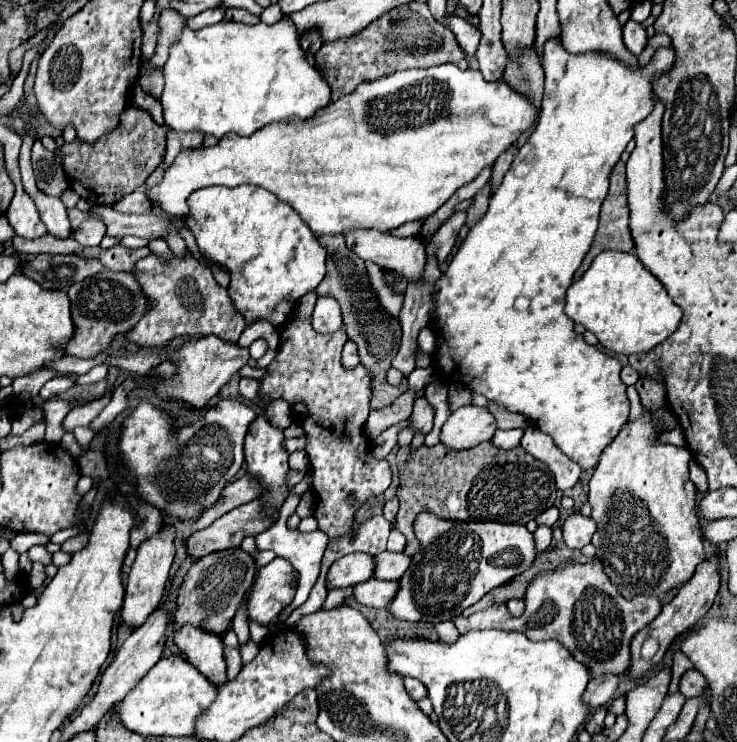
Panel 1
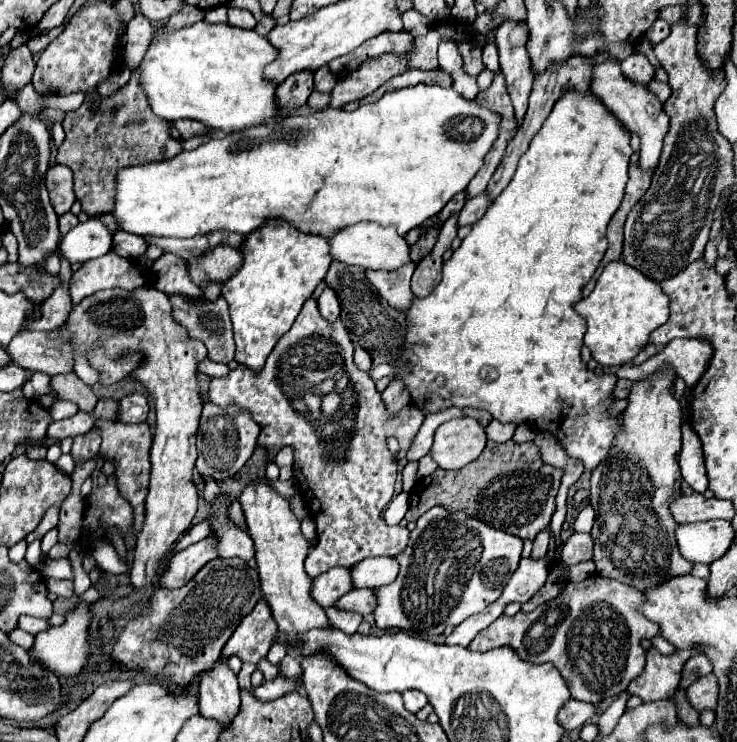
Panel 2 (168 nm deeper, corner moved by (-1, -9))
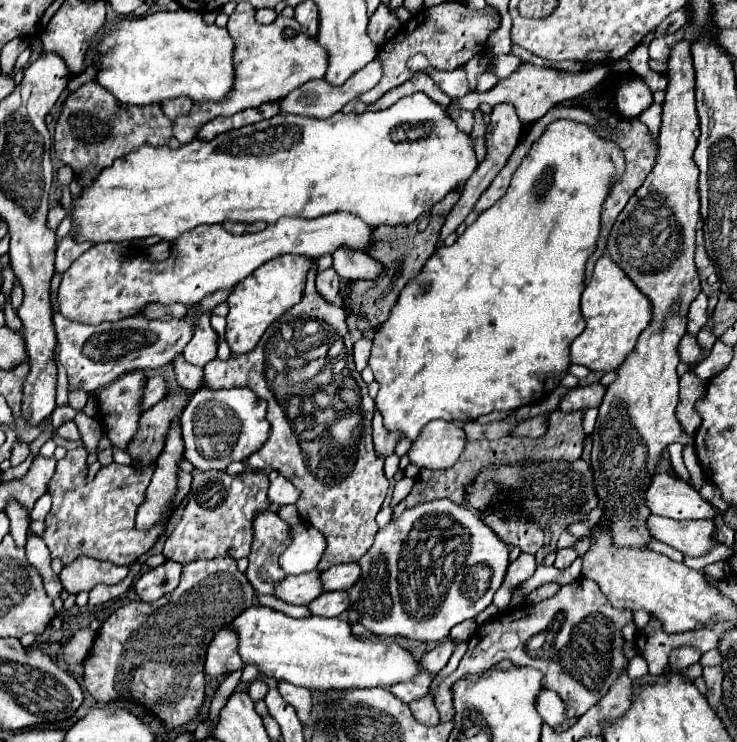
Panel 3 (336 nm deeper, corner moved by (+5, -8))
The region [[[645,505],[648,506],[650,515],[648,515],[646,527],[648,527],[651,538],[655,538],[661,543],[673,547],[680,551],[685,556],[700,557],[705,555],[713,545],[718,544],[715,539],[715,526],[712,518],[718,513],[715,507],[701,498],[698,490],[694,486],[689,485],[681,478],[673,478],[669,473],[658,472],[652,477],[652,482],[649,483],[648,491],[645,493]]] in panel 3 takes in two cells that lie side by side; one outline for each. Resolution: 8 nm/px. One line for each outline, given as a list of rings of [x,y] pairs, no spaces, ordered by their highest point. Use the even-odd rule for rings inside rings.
[[[663,470],[652,477],[645,493],[645,505],[650,514],[673,520],[712,519],[718,513],[694,486]]]
[[[653,514],[648,515],[646,522],[651,538],[689,557],[705,555],[718,544],[715,526],[712,519],[673,520]]]

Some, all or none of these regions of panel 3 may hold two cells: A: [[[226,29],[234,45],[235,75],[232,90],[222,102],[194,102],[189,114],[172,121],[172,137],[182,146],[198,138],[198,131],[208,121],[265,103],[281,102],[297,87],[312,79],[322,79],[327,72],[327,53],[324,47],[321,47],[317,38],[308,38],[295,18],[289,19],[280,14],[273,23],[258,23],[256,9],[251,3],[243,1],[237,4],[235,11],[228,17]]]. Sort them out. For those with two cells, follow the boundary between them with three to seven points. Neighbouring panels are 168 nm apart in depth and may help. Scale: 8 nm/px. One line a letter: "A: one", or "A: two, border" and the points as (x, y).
A: one

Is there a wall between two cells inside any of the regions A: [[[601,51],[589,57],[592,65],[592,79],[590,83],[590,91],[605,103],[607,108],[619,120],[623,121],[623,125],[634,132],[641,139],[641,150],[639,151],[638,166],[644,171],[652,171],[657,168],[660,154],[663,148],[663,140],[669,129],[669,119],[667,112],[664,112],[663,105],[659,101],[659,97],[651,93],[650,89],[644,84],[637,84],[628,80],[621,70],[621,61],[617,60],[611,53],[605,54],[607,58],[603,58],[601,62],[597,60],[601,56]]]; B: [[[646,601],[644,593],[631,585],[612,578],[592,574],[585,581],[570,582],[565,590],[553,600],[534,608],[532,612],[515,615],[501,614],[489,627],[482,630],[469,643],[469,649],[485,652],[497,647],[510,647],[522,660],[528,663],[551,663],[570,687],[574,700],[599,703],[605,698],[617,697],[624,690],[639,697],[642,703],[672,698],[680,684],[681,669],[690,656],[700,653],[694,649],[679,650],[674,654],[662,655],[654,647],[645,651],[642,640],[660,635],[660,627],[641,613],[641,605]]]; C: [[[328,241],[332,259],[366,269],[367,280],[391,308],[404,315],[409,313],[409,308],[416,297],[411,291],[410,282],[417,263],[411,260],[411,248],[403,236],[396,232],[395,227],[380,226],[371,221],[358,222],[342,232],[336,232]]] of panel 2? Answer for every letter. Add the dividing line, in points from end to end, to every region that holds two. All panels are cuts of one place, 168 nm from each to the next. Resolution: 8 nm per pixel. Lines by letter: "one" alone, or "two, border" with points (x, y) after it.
A: one
B: two, border (646, 651), (644, 668), (628, 685), (627, 689)
C: two, border (412, 261), (394, 270), (366, 269)

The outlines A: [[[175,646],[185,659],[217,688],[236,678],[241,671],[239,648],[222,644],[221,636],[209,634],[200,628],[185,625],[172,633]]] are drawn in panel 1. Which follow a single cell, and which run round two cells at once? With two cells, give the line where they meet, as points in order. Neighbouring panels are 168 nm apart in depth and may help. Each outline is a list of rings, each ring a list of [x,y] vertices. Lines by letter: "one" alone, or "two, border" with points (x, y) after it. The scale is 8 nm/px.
A: two, border (225, 647), (224, 659), (228, 679)

